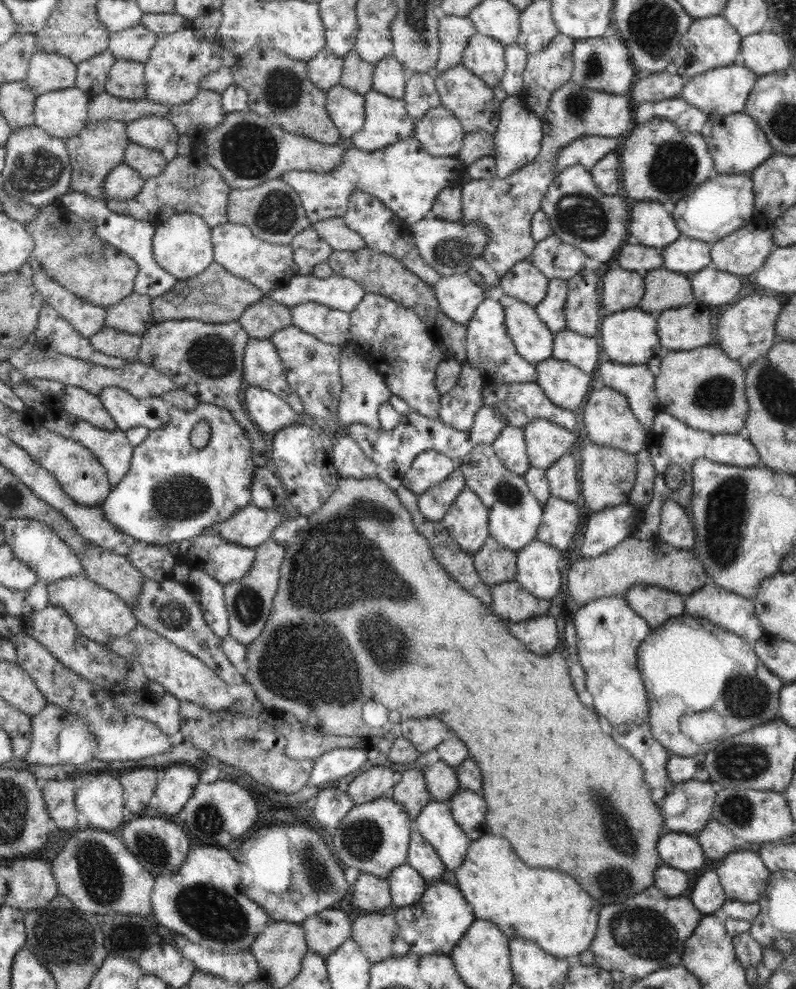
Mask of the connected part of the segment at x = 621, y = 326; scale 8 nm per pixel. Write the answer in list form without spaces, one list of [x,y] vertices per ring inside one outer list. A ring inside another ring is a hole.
[[[629,309],[618,313],[604,313],[600,338],[602,338],[602,356],[614,363],[622,365],[643,365],[656,377],[660,373],[660,364],[668,349],[660,344],[657,332],[656,316],[641,309]]]

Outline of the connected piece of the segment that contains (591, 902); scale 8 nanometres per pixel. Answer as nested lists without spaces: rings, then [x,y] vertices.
[[[484,836],[471,841],[467,858],[460,868],[454,870],[458,889],[468,904],[476,919],[487,920],[498,926],[498,929],[510,940],[522,938],[534,941],[542,950],[558,958],[578,957],[588,950],[592,939],[595,938],[598,926],[598,914],[603,907],[600,901],[593,899],[586,890],[578,886],[568,874],[560,870],[538,870],[528,868],[518,854],[514,852],[512,844],[506,838]]]

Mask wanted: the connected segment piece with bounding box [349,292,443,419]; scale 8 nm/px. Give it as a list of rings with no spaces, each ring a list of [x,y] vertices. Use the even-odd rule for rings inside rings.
[[[366,293],[356,309],[349,314],[351,342],[362,359],[384,378],[391,394],[398,395],[422,416],[438,419],[440,396],[436,390],[435,373],[443,362],[443,352],[422,320],[407,307],[381,294]]]

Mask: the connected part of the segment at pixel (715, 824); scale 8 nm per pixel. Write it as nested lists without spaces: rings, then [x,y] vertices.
[[[716,820],[708,821],[708,824],[694,835],[701,844],[708,861],[722,860],[735,850],[739,843],[735,836],[721,822]]]

